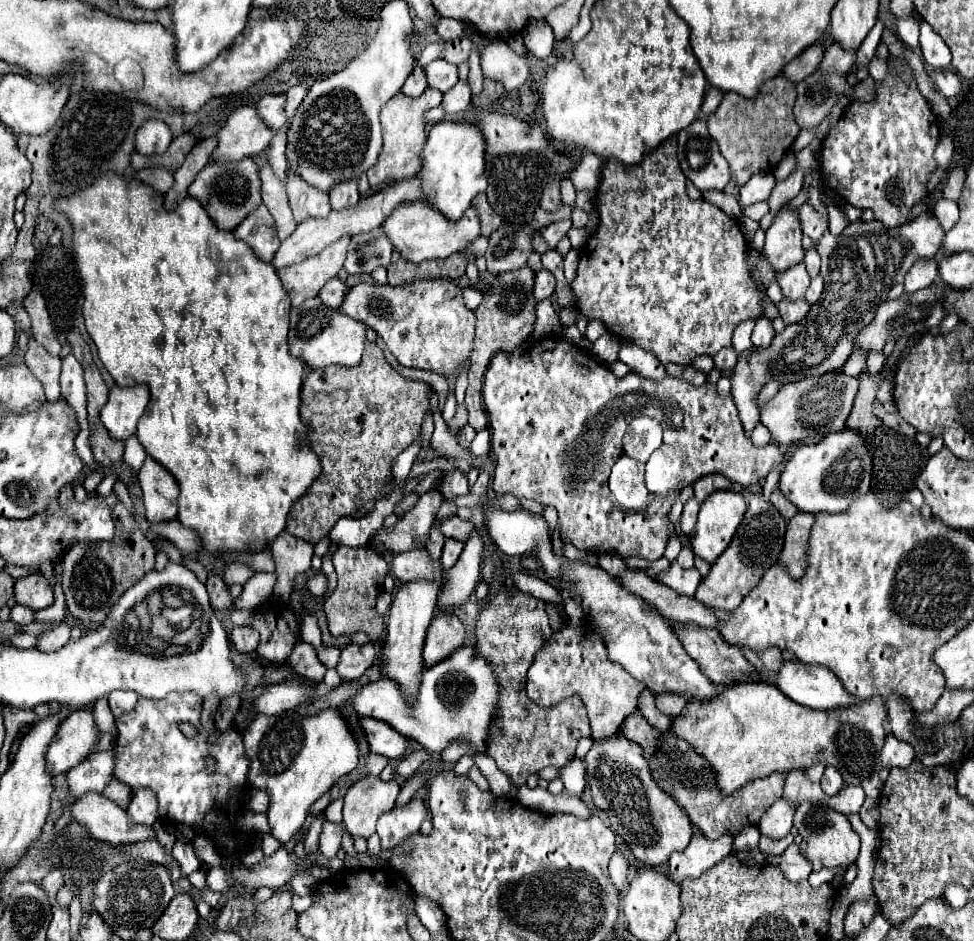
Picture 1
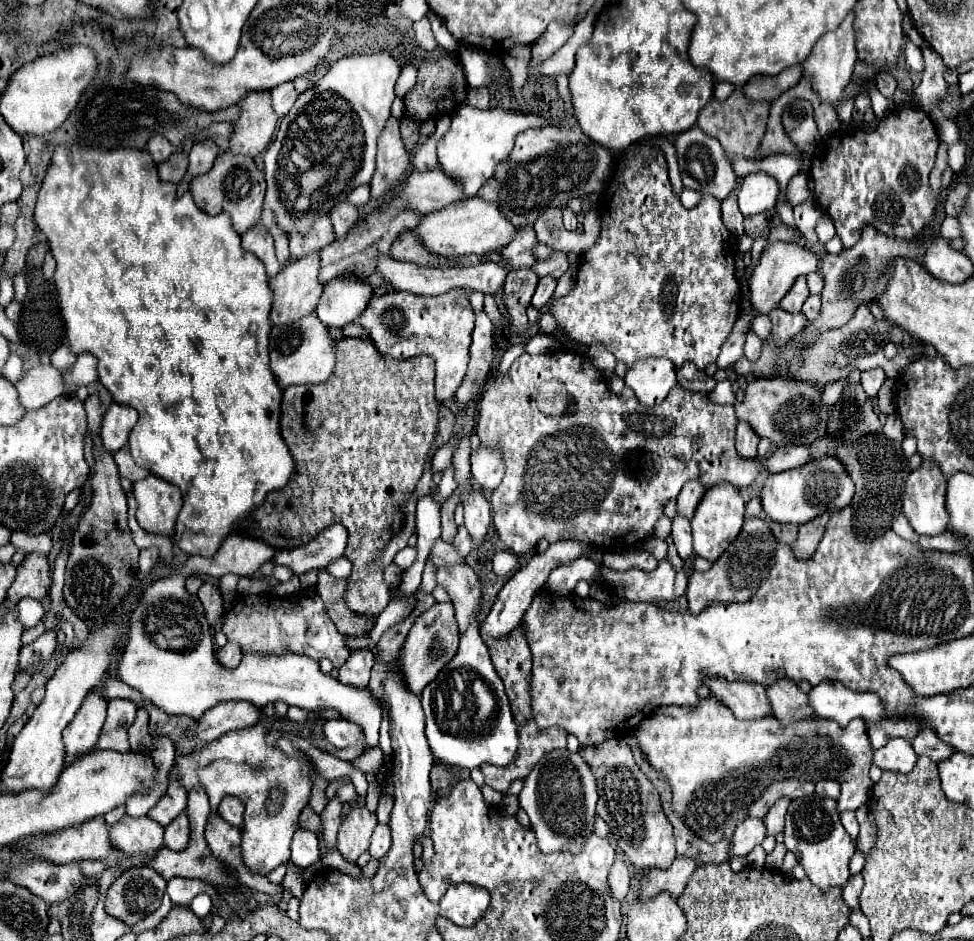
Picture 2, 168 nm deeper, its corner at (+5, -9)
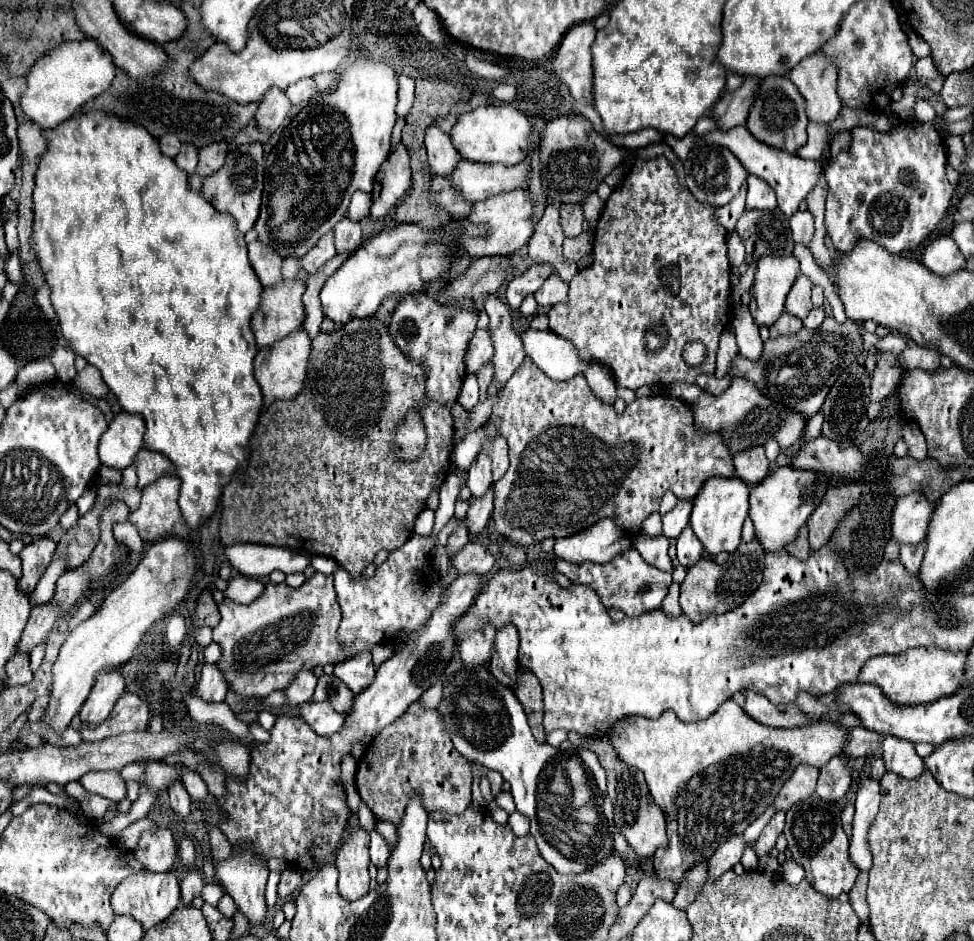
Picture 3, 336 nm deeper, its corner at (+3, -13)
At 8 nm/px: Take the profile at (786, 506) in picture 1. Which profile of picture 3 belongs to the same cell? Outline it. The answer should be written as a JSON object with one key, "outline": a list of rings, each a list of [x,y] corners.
{"outline":[[[805,526],[801,528],[799,536],[791,544],[787,544],[787,552],[793,554],[793,556],[797,556],[799,560],[807,560],[811,548],[809,548],[809,542],[807,542],[807,528]]]}

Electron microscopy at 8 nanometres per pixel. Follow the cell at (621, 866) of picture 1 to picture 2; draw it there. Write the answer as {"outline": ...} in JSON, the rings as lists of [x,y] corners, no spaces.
{"outline":[[[617,858],[617,862],[613,864],[613,868],[611,868],[611,874],[609,874],[609,884],[611,884],[611,892],[613,892],[613,896],[621,902],[625,896],[627,896],[627,892],[629,892],[629,870],[627,870],[627,866],[625,866],[625,862],[623,860],[619,860]]]}

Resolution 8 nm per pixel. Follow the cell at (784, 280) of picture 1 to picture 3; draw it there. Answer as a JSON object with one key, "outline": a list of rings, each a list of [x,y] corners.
{"outline":[[[799,274],[793,288],[791,288],[791,292],[789,292],[789,296],[787,296],[785,310],[803,320],[813,308],[813,304],[811,304],[811,288],[813,288],[811,280],[807,276]]]}

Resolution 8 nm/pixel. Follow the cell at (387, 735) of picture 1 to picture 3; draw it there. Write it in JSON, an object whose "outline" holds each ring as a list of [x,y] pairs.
{"outline":[[[309,702],[309,704],[301,704],[299,708],[305,722],[319,736],[333,736],[335,732],[341,732],[347,720],[343,714],[337,714],[327,702]]]}

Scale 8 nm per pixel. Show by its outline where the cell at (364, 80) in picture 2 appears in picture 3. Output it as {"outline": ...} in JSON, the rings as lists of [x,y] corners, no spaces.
{"outline":[[[357,58],[339,74],[335,90],[319,94],[291,118],[281,132],[277,146],[265,160],[265,190],[261,214],[255,224],[259,240],[273,246],[283,258],[301,258],[317,240],[333,230],[347,214],[353,192],[371,192],[373,178],[379,166],[391,152],[391,130],[395,126],[397,104],[397,74],[389,64],[369,58]]]}

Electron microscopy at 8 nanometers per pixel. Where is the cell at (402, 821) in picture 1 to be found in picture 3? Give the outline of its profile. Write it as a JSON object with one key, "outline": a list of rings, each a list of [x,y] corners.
{"outline":[[[371,830],[371,862],[381,868],[387,864],[387,858],[389,858],[389,844],[387,840],[377,832],[377,830]]]}

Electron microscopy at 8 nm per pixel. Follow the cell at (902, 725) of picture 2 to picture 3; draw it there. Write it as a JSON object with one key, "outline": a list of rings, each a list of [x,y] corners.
{"outline":[[[863,726],[851,728],[849,730],[849,742],[847,742],[847,756],[851,756],[851,758],[873,756],[875,750],[879,748],[881,740],[883,740],[883,736],[873,732],[873,730],[867,730]]]}

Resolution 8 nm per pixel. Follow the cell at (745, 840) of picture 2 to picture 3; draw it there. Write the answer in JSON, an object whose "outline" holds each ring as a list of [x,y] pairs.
{"outline":[[[743,834],[739,836],[731,836],[731,840],[727,840],[725,844],[721,844],[715,854],[709,860],[709,876],[719,878],[723,872],[731,870],[743,856],[745,850],[745,838]]]}

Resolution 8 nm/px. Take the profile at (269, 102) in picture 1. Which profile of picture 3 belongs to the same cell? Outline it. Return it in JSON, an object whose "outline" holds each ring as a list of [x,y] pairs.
{"outline":[[[305,78],[305,80],[299,80],[291,86],[287,86],[285,92],[287,92],[287,98],[291,100],[291,104],[303,104],[303,102],[311,100],[311,96],[317,94],[317,88],[311,78]]]}

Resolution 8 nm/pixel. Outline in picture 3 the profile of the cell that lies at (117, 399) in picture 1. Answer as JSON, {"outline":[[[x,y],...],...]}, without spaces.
{"outline":[[[117,414],[99,440],[99,460],[105,466],[127,468],[143,446],[145,420],[139,414]]]}

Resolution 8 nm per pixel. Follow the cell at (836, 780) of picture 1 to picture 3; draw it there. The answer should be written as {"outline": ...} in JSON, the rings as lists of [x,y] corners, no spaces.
{"outline":[[[833,758],[819,772],[817,794],[827,802],[837,802],[839,798],[845,796],[849,784],[851,784],[851,768],[847,766],[847,760]]]}

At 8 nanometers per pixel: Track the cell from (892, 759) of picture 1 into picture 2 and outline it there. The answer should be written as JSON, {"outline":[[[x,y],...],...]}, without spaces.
{"outline":[[[893,738],[883,748],[873,752],[873,760],[881,770],[895,770],[903,774],[913,770],[917,758],[919,756],[915,754],[909,740],[903,740],[903,738]]]}

